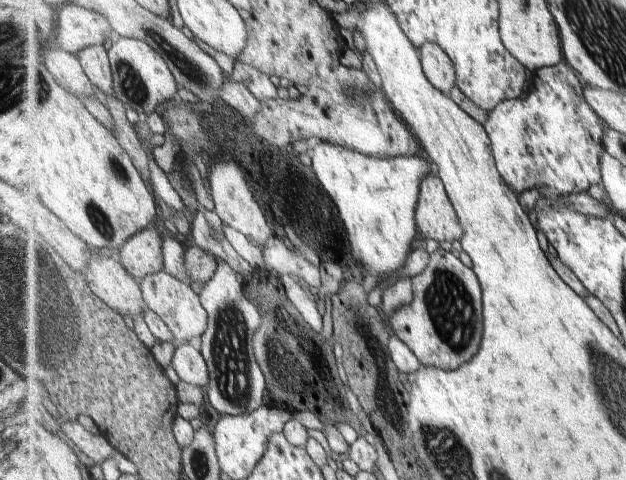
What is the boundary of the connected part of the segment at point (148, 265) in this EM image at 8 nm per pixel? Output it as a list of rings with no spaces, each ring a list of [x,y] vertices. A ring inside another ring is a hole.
[[[154,226],[133,236],[115,254],[137,280],[164,270],[162,234]]]

